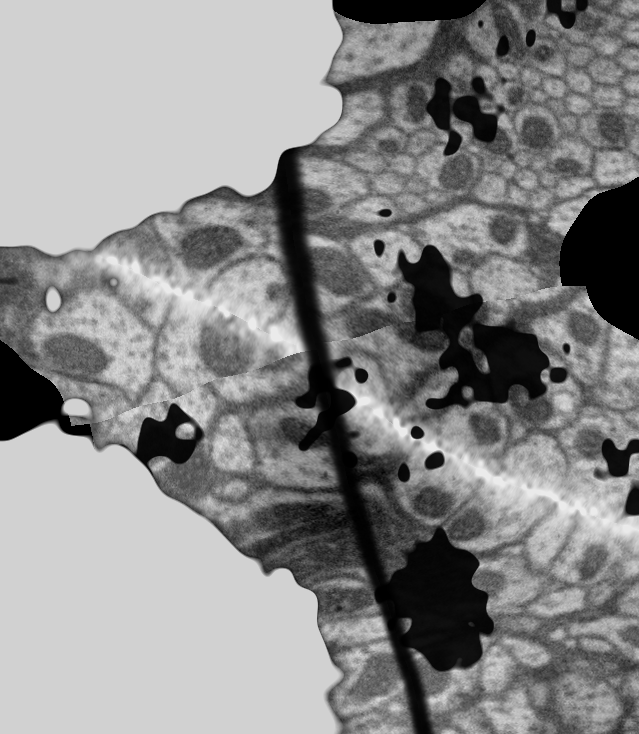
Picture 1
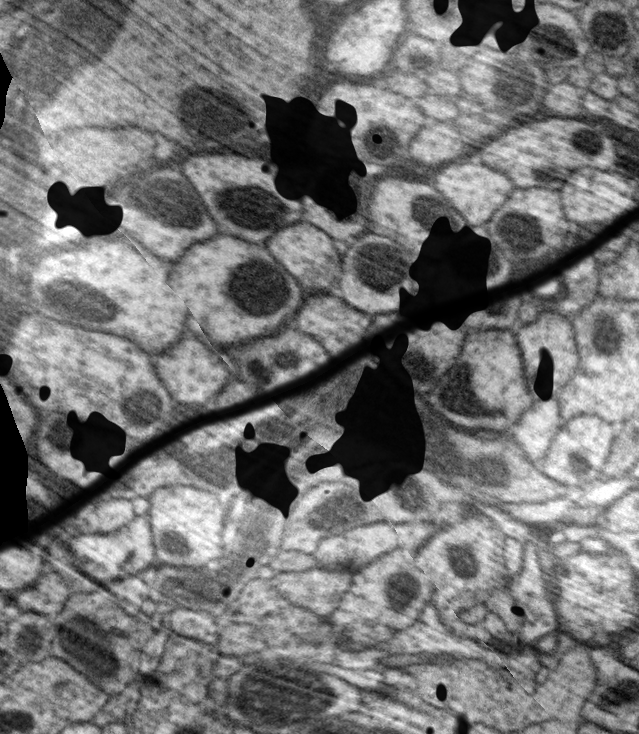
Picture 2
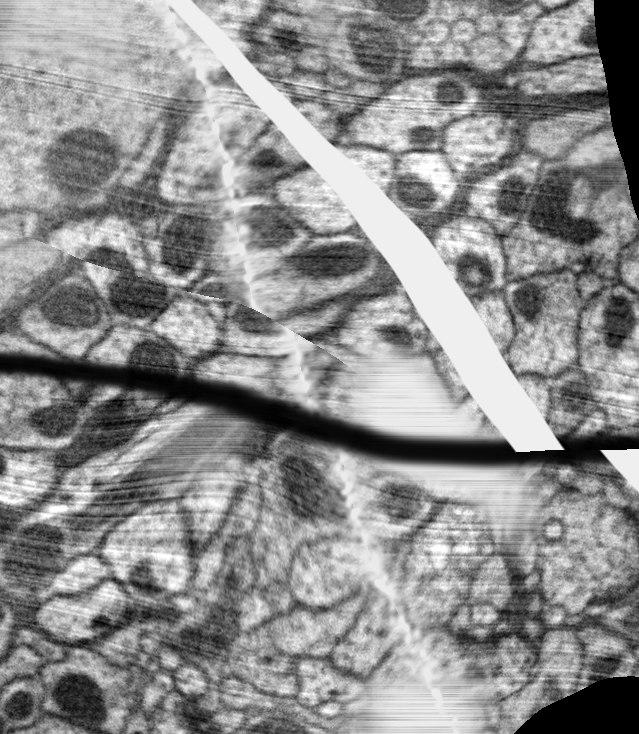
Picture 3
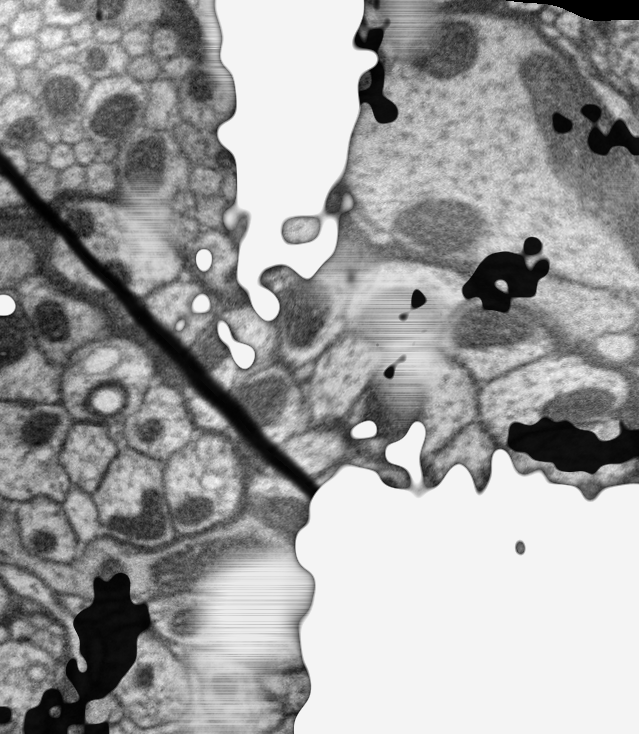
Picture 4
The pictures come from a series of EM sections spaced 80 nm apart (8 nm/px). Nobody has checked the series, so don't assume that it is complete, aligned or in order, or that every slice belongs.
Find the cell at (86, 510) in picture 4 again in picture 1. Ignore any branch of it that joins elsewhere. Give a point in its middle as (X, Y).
(547, 536)

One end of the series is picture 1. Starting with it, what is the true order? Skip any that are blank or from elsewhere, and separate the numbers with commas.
1, 2, 4, 3

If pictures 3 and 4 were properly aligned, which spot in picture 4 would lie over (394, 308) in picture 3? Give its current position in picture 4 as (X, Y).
(160, 400)

